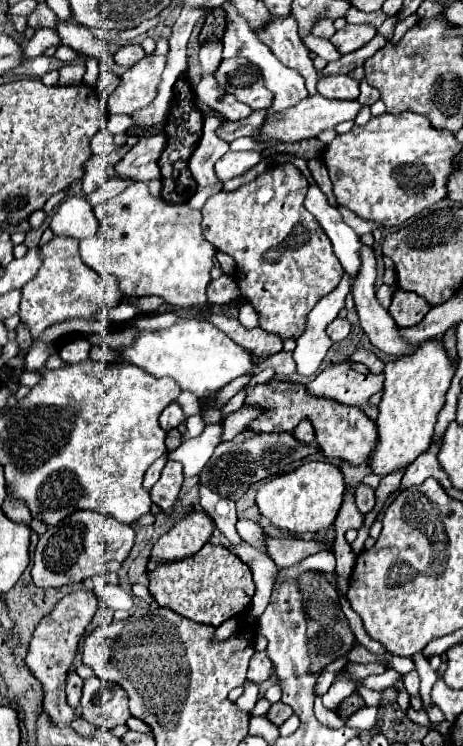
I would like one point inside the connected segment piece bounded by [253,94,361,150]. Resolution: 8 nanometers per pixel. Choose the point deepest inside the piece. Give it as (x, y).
(305, 120)

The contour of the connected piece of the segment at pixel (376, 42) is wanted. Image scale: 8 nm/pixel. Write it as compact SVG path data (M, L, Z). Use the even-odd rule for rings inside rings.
M377 34L377 38L373 38L373 42L369 42L369 44L367 44L365 48L361 48L359 52L349 52L349 54L341 56L339 60L329 62L321 74L333 74L333 72L335 72L335 74L349 74L351 70L363 66L365 60L367 60L369 56L373 56L377 50L381 50L387 42L389 42L389 40L387 40L385 36Z

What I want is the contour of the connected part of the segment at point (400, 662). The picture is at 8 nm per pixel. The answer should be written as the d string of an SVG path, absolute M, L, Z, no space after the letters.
M385 652L385 654L381 656L381 660L387 664L387 668L391 668L391 670L395 670L395 672L399 672L399 674L405 674L405 672L415 669L411 657L395 656L395 654L391 654L391 652Z

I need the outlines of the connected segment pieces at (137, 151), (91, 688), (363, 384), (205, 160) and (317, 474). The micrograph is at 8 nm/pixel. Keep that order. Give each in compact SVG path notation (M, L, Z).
M163 134L143 136L143 138L115 164L115 174L117 174L119 178L127 178L127 180L133 180L133 182L159 180L159 178L161 178L161 172L159 172L157 160L159 160L163 148L165 148L165 136L163 136Z
M97 676L85 680L79 712L89 724L105 730L125 724L131 718L125 690L121 690L121 686L113 686L111 682L101 682Z
M349 362L327 366L313 382L307 384L309 394L337 400L347 406L365 406L369 398L383 388L381 374L359 374Z
M205 114L199 146L195 148L193 156L189 158L189 170L191 170L191 176L197 184L197 188L215 186L219 182L213 166L229 150L229 144L217 136L217 126L219 126L219 118Z
M305 462L293 472L265 482L257 492L257 506L261 514L281 530L287 530L291 534L315 534L333 526L341 508L343 494L345 482L337 466L329 462Z

